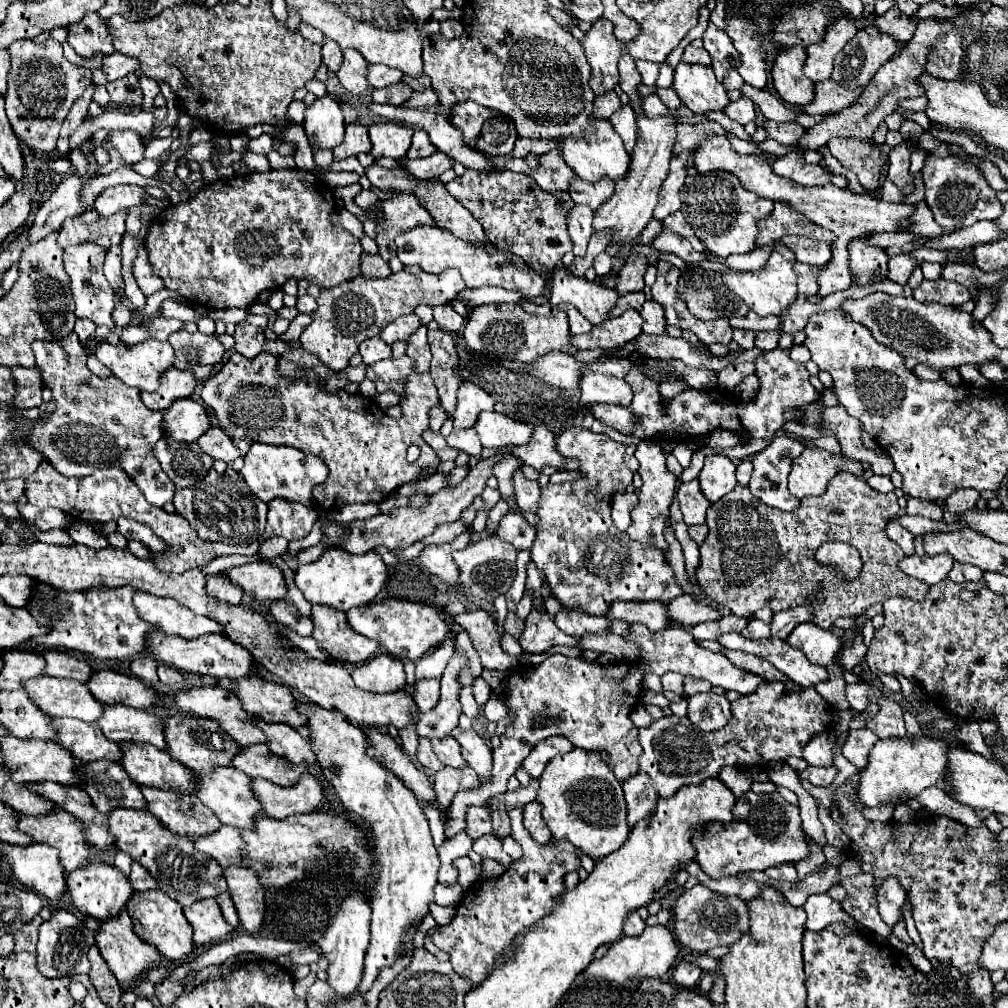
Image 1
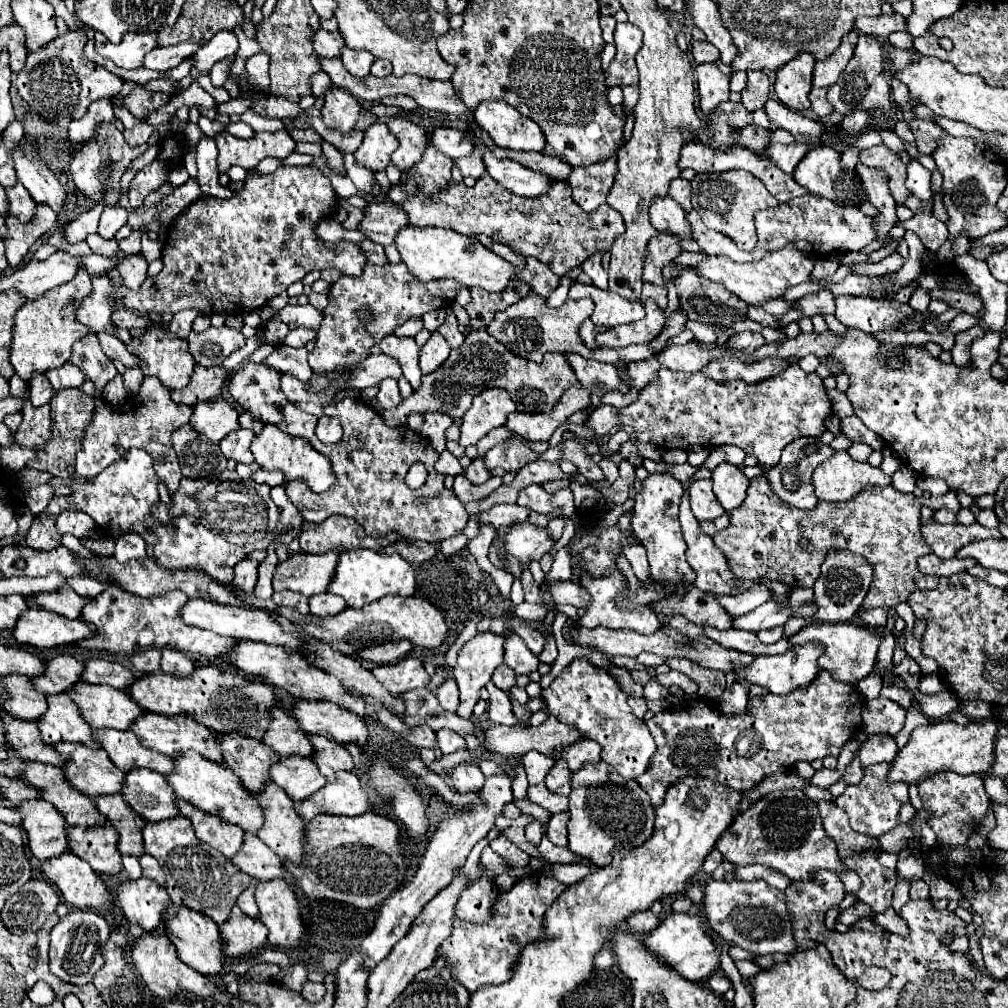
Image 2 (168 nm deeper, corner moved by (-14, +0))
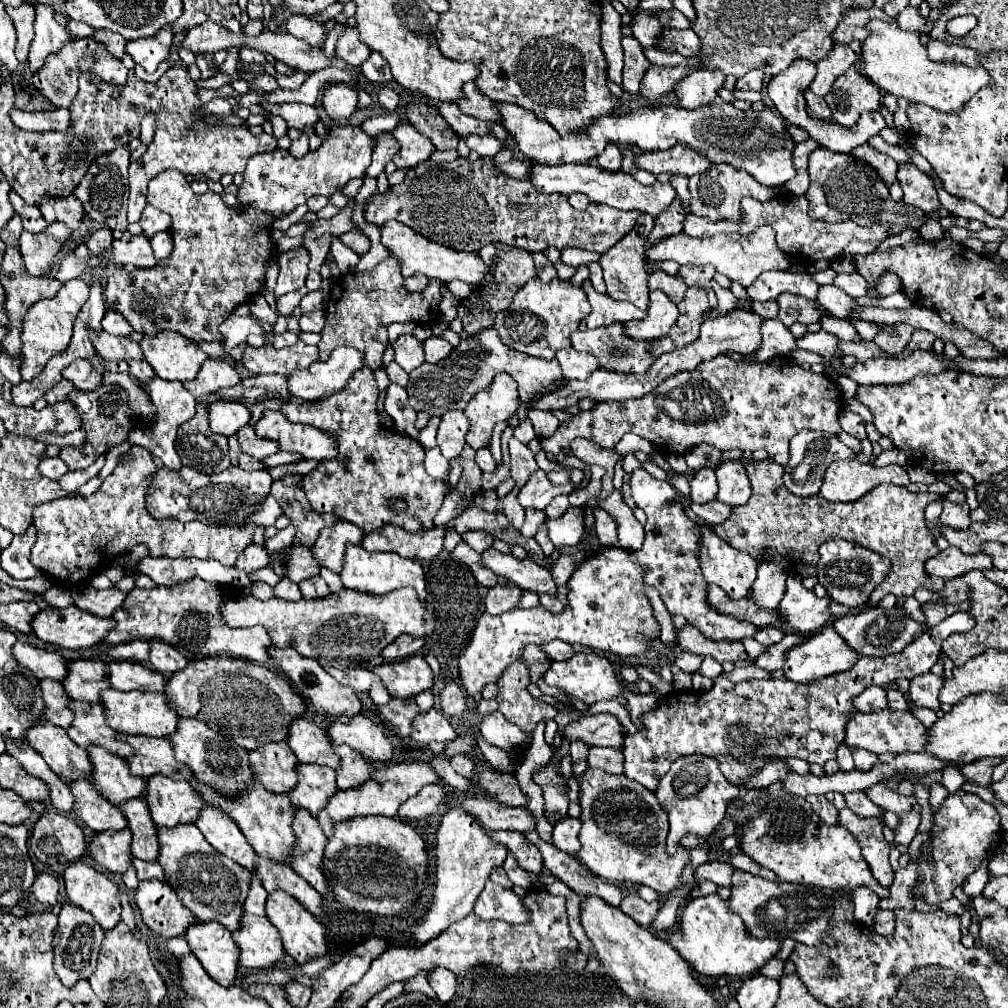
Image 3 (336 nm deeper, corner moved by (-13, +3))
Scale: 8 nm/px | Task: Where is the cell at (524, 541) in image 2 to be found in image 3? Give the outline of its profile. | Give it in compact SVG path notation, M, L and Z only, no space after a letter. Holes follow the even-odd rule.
M569 507L561 519L545 521L549 539L555 547L575 547L579 539L585 535L583 527L583 509Z

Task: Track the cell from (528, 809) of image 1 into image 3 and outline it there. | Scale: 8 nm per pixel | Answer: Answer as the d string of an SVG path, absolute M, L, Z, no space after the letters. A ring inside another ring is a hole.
M567 815L563 821L553 825L553 835L551 835L553 845L567 855L577 855L579 829L581 829L581 821L577 817Z

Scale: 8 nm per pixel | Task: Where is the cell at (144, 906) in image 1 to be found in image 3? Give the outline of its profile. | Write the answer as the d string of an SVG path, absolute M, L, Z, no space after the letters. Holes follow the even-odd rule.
M193 923L185 931L185 939L191 947L191 953L201 961L203 969L221 985L231 985L235 981L235 971L237 971L237 945L231 939L231 933L221 927L221 923Z

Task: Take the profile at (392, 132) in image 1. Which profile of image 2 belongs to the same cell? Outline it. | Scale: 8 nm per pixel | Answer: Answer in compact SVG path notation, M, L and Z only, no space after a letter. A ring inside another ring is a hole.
M402 116L390 118L386 124L388 124L390 132L400 142L398 150L392 154L392 164L398 170L408 170L410 166L418 164L420 158L422 158L422 152L426 148L426 132L424 132L424 128L420 128L418 124L410 122L410 120L402 118Z

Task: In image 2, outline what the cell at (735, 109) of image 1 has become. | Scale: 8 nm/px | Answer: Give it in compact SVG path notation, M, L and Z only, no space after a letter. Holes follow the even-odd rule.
M750 70L746 74L748 74L748 82L746 82L746 88L742 90L742 104L744 104L746 110L754 112L754 110L762 108L764 102L768 100L770 80L768 80L766 72Z

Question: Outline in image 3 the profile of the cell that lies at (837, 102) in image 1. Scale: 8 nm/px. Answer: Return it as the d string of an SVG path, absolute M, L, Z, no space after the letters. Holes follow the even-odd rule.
M805 91L805 99L807 99L807 107L811 109L811 113L815 115L815 117L819 117L819 119L823 119L823 121L831 121L833 117L831 117L831 111L829 111L829 107L827 107L827 103L825 103L825 99L823 97L817 97L817 95L813 95L813 91Z

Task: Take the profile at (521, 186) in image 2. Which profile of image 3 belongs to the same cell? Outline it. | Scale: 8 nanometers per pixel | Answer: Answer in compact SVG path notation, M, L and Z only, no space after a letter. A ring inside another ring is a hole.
M533 163L533 167L529 169L529 183L535 187L537 193L561 193L561 195L585 193L593 203L605 203L609 207L623 209L623 211L639 209L653 217L657 217L661 211L665 211L677 197L671 183L655 181L653 185L641 185L639 181L635 181L631 175L627 175L623 171L609 173L609 171L601 171L599 167L589 165L589 163L569 163L569 165L553 165L553 167Z

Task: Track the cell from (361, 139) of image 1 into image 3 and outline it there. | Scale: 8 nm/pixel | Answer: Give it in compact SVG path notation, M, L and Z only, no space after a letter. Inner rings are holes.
M381 133L377 135L375 139L375 147L373 147L373 159L371 159L371 165L367 167L367 177L377 177L385 165L391 161L391 157L399 151L399 143L397 139L391 135L391 133Z

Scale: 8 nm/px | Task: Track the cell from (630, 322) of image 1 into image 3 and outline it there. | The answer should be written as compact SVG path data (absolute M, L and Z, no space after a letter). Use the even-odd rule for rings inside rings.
M651 291L645 319L623 323L623 331L633 339L645 339L645 341L659 339L669 333L671 325L677 321L677 315L679 315L677 305L671 303L665 293Z

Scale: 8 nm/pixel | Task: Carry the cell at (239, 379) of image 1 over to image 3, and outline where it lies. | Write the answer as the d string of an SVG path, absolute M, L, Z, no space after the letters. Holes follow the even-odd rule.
M365 367L365 371L357 371L357 375L347 383L347 389L323 399L319 403L313 405L299 405L299 403L285 403L281 407L283 415L291 421L291 423L303 423L303 425L313 425L329 435L333 435L339 455L335 459L327 460L319 463L318 466L309 474L303 476L301 489L305 491L311 507L317 513L333 513L339 515L341 519L347 519L355 525L359 525L365 533L371 533L375 529L381 529L385 525L397 525L405 531L427 531L431 527L435 527L433 519L437 515L437 511L443 505L443 497L447 493L447 485L443 481L435 481L431 475L427 475L425 467L423 467L423 459L425 459L425 449L419 445L419 441L415 441L409 435L401 435L399 431L383 431L383 427L379 425L379 417L377 417L377 385L373 379L373 371L369 371ZM393 501L405 501L405 511L395 511L391 507Z

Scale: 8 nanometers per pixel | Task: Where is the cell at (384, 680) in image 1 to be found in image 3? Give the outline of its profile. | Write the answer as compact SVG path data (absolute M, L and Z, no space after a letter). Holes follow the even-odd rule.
M421 655L377 665L373 667L373 673L381 677L389 695L401 699L415 697L417 693L433 687L433 673Z

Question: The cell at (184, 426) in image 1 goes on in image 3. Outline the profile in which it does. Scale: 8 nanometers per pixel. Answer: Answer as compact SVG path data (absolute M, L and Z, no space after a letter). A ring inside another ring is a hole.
M215 399L213 403L209 403L207 411L209 411L211 431L219 433L219 435L225 435L225 437L235 435L251 419L249 409L239 401Z

